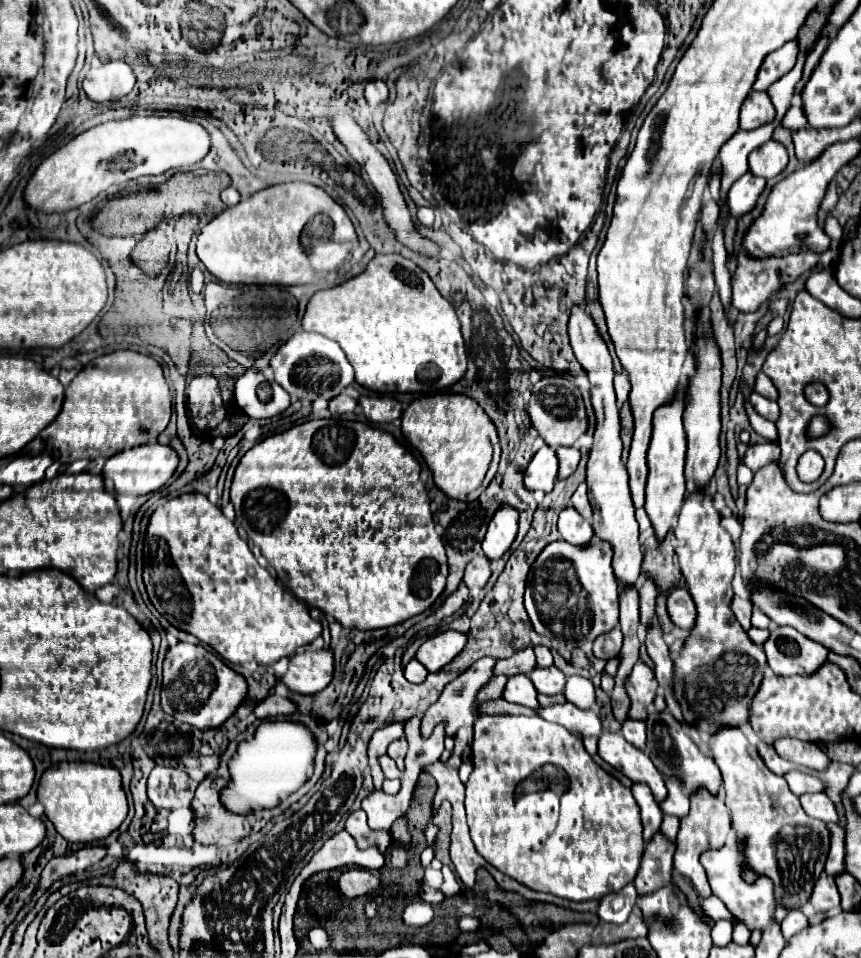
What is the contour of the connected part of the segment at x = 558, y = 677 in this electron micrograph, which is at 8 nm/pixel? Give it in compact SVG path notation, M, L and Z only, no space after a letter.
M548 666L548 668L534 668L530 672L530 680L536 686L536 690L540 694L562 694L564 692L564 674L556 668L556 666Z

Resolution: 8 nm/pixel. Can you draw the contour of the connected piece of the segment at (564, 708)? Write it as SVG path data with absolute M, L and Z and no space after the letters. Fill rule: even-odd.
M572 702L554 704L542 710L542 718L548 722L556 722L564 726L574 736L600 736L602 722L594 710L580 710Z

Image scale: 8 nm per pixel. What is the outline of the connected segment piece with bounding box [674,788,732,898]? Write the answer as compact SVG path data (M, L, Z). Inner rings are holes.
M698 788L696 792L692 792L690 796L690 812L688 816L680 818L680 830L676 836L676 854L674 854L674 868L686 876L688 880L692 880L694 888L698 890L700 898L710 896L710 886L706 880L706 872L700 864L700 852L704 852L704 848L720 848L726 844L728 836L732 830L732 820L730 820L730 812L724 804L724 798L720 794L712 794L706 788Z

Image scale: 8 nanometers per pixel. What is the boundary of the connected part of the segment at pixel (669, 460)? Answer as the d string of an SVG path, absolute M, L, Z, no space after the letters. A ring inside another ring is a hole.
M682 378L680 380L680 388L678 388L678 394L676 394L676 398L672 400L672 404L666 404L666 406L662 406L662 408L658 408L656 412L654 412L654 432L652 432L652 442L650 442L650 448L648 448L648 468L650 468L650 474L648 474L648 484L646 484L646 514L648 514L648 518L650 518L650 522L652 522L652 528L654 528L654 532L656 532L656 538L658 540L664 540L664 536L668 534L668 530L672 528L672 518L674 518L674 514L680 510L680 506L682 506L682 502L684 502L684 494L686 494L686 486L684 486L684 458L686 458L686 436L684 436L684 428L682 428L682 412L684 412L684 380L688 380L688 378Z

